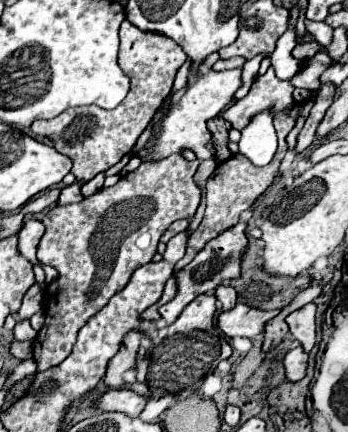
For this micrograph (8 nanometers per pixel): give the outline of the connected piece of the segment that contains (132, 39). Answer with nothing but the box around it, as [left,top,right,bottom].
[30,20,186,184]

